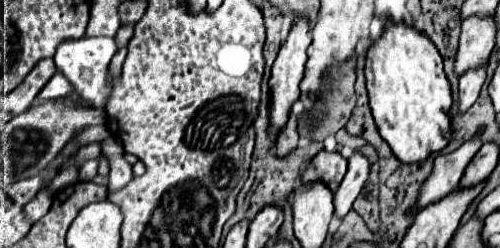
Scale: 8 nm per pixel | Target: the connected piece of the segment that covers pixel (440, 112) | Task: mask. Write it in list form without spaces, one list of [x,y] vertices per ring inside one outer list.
[[[388,21],[384,25],[382,35],[372,43],[372,47],[366,53],[366,85],[376,127],[382,139],[390,145],[390,149],[402,163],[424,161],[428,155],[446,147],[450,137],[450,117],[448,117],[448,109],[452,105],[450,83],[442,69],[442,55],[438,53],[436,45],[424,31],[418,31],[414,25],[406,21],[402,23]]]

